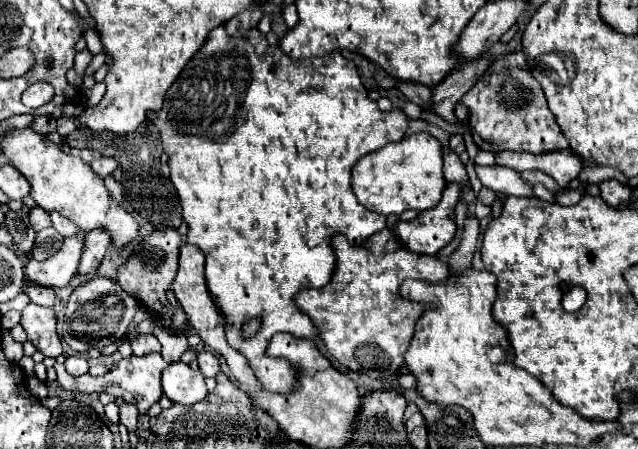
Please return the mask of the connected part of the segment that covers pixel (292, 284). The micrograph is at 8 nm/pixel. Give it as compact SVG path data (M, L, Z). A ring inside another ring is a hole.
M216 26L212 30L212 34L208 34L204 46L196 52L196 56L184 66L184 70L180 72L176 82L168 88L168 92L164 96L162 110L154 114L154 124L160 130L162 148L168 154L170 180L172 180L172 184L178 192L180 204L182 204L182 218L188 224L186 242L198 246L206 256L204 274L206 274L206 282L208 282L208 290L210 290L212 300L216 302L216 306L220 308L220 312L228 320L226 338L228 338L230 346L238 348L248 358L250 366L254 368L258 380L262 382L262 386L266 390L270 390L270 392L290 392L296 384L294 370L290 368L288 360L284 360L284 358L280 358L280 360L278 358L268 358L266 356L266 346L276 332L290 332L298 338L314 338L316 336L316 328L314 328L312 320L296 308L292 298L302 288L322 288L324 284L328 284L330 274L334 270L334 254L332 254L332 248L330 248L330 236L342 234L352 244L360 246L366 238L370 238L374 232L380 232L386 226L386 216L374 214L374 212L362 208L356 202L356 196L350 188L350 170L356 164L356 160L362 158L364 154L374 152L374 150L382 148L384 144L388 144L392 140L404 138L406 130L408 130L408 118L398 108L388 112L388 114L382 112L378 108L378 104L368 98L368 92L366 92L352 60L346 60L340 52L330 52L322 58L308 58L308 60L302 60L302 62L298 60L298 62L290 64L290 62L276 62L274 54L272 52L268 54L268 50L270 50L268 40L262 32L258 32L258 28L252 28L252 32L246 32L244 36L228 36L224 26ZM254 316L262 318L260 332L252 338L242 338L240 336L242 322L248 320L248 318L254 318Z

